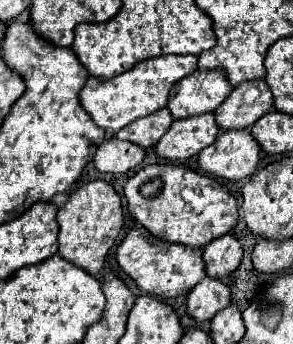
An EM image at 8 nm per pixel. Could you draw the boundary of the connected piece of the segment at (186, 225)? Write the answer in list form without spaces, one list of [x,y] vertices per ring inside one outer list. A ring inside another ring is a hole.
[[[173,162],[149,164],[141,168],[127,180],[125,198],[129,212],[153,236],[193,248],[203,248],[213,238],[227,234],[239,218],[235,198],[221,182]]]

